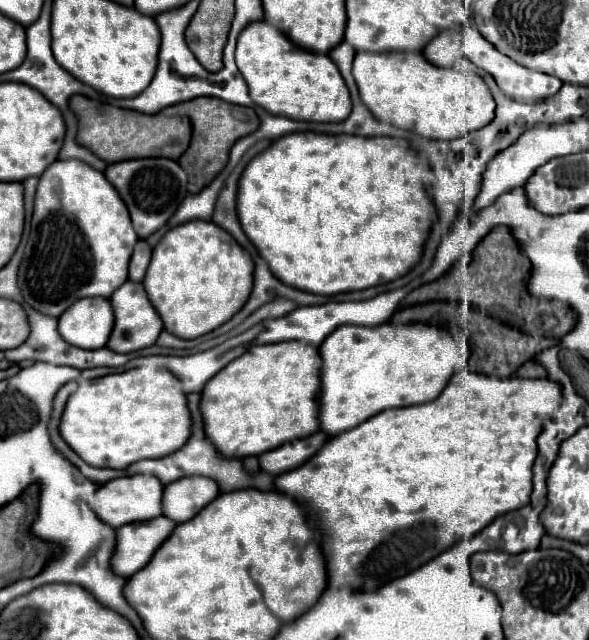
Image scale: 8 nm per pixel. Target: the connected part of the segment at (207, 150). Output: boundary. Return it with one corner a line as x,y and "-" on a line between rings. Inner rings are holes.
203,96
203,98
193,98
189,102
181,102
179,106
167,108
163,114
167,114
167,116
187,114
191,118
191,124
193,124
191,146
183,154
183,162
179,162
183,166
183,170
187,170
187,174
189,174
189,192
191,194
197,194
205,186
209,186
211,180
229,162
231,146
239,138
243,138
247,134
253,134
259,128
259,116
255,114
253,108
229,104
229,102
223,102
221,98
211,98
211,96
-
183,106
189,106
189,108
183,108

